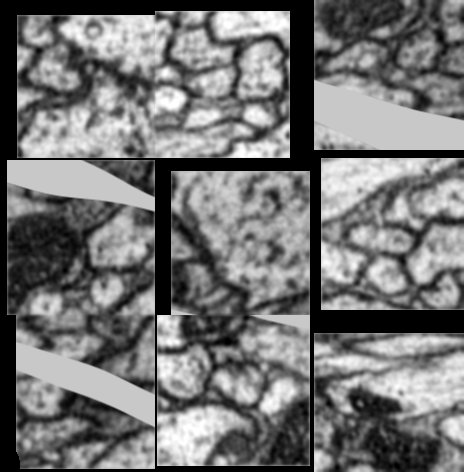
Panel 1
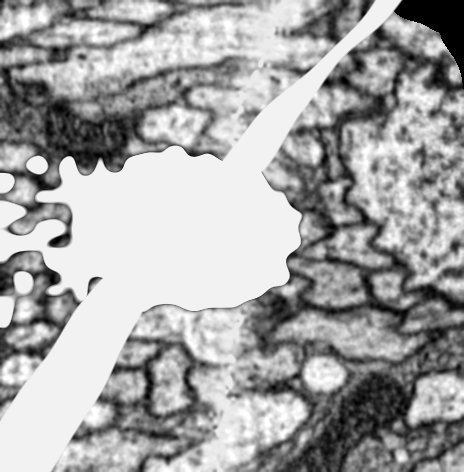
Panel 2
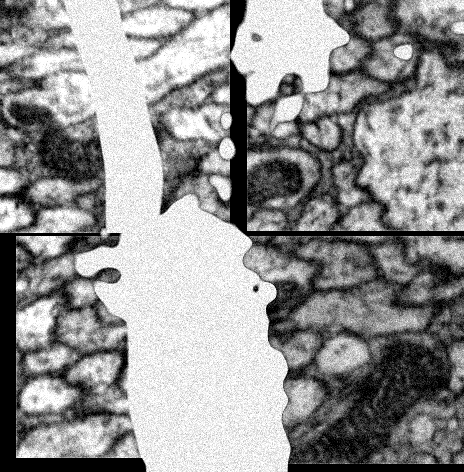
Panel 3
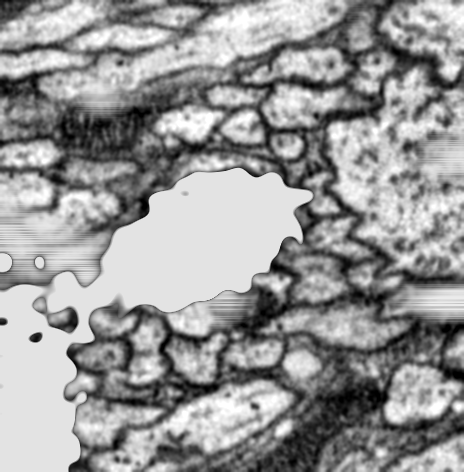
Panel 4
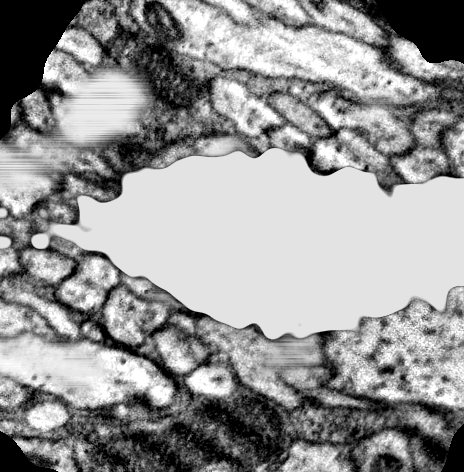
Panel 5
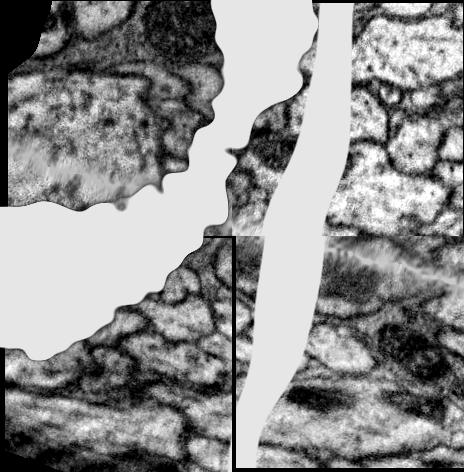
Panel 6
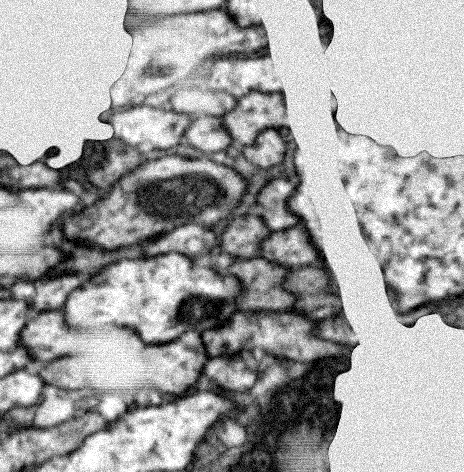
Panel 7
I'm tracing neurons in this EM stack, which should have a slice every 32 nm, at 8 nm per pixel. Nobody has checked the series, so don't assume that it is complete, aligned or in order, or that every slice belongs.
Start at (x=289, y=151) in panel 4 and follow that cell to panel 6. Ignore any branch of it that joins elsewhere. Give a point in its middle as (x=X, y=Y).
(x=176, y=283)

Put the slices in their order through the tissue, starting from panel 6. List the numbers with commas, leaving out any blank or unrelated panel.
6, 7, 1, 5, 3, 2, 4

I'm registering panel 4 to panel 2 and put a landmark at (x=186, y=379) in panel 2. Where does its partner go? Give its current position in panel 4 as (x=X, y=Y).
(x=160, y=351)

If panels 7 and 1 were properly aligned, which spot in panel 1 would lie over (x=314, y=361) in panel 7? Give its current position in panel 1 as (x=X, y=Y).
(x=18, y=219)

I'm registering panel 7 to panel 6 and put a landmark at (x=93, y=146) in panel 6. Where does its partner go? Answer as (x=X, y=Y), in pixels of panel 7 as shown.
(x=424, y=233)

